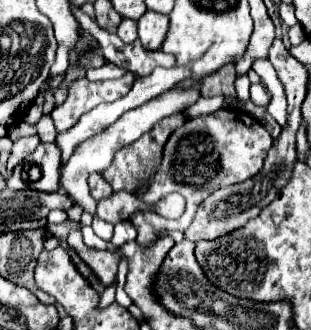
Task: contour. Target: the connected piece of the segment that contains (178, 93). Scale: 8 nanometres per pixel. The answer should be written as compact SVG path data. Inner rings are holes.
M196 84L194 88L190 88L190 90L168 90L168 92L164 92L162 96L156 96L154 100L150 100L148 104L142 104L140 108L134 108L132 112L126 112L120 120L116 120L116 124L110 124L110 126L108 126L106 130L102 130L100 134L96 134L96 136L84 140L82 144L78 144L78 148L74 150L74 154L64 162L64 166L62 166L62 170L60 170L60 186L62 186L62 190L64 190L68 196L72 196L72 198L76 200L76 204L80 204L86 212L92 214L92 218L94 218L94 220L92 220L92 228L94 228L94 232L96 232L102 240L110 242L114 226L112 226L110 222L98 218L98 214L96 214L96 200L94 200L94 198L90 196L90 192L88 192L88 182L86 182L88 176L94 174L94 172L104 172L104 170L112 164L112 158L114 158L114 154L116 154L120 148L124 148L124 146L132 144L132 142L136 142L142 134L146 134L146 132L148 132L156 122L160 122L162 118L186 110L186 108L192 106L198 98L200 98L198 84Z

